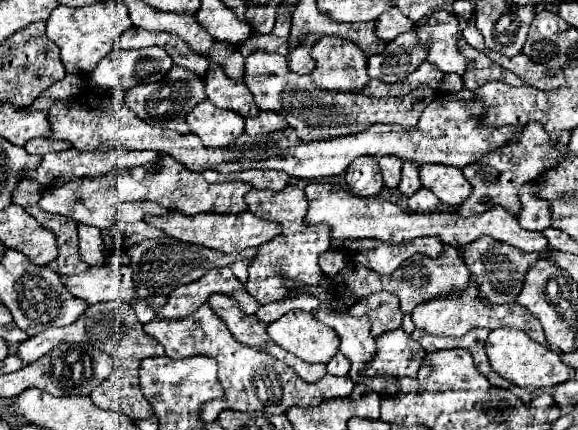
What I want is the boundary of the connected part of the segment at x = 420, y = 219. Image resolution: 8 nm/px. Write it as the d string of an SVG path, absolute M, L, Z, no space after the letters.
M309 183L305 187L305 195L309 199L309 211L305 215L305 225L317 225L325 223L331 227L331 239L339 243L355 241L355 239L381 239L387 243L399 243L409 241L423 235L435 235L443 243L459 247L465 243L471 243L483 235L489 235L497 241L505 241L513 247L519 247L523 251L545 251L547 249L547 237L541 231L527 231L521 229L515 215L507 213L501 205L491 207L489 211L473 217L459 217L451 211L435 211L435 213L405 213L399 205L383 201L379 197L357 197L337 185L329 183Z

